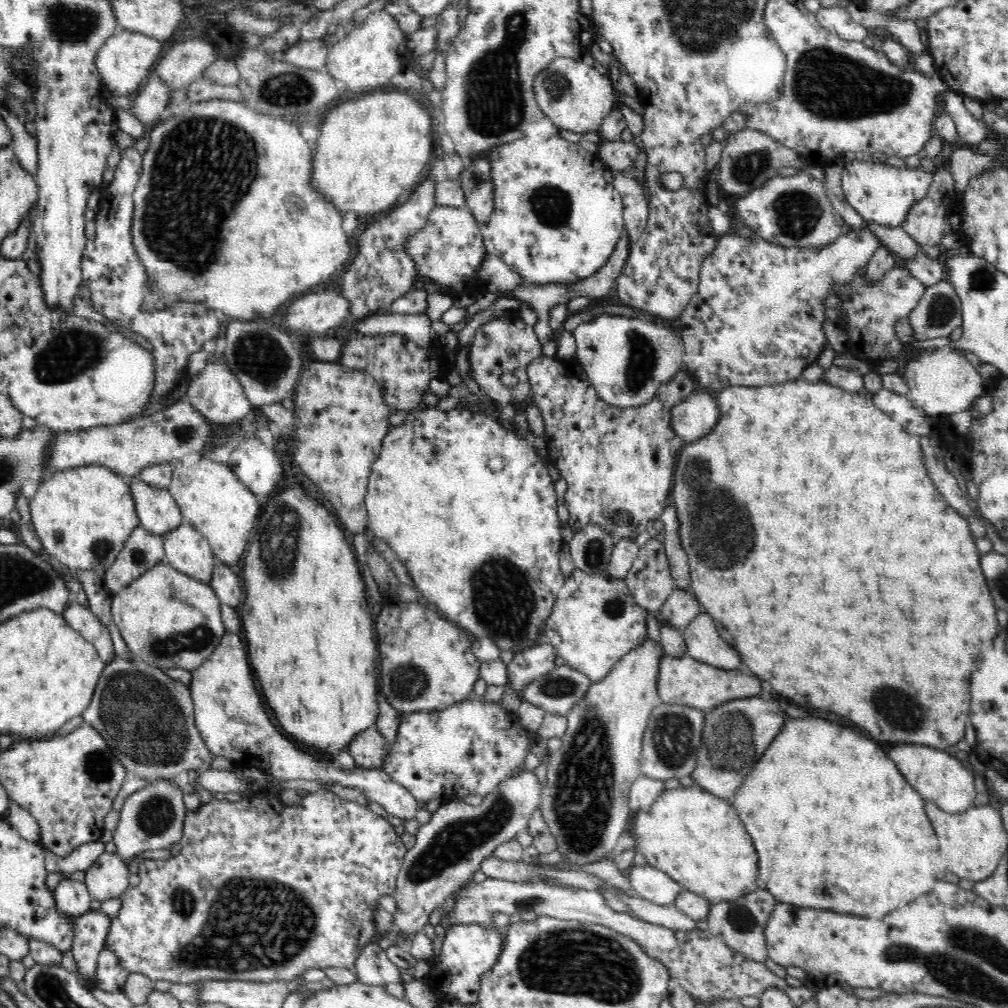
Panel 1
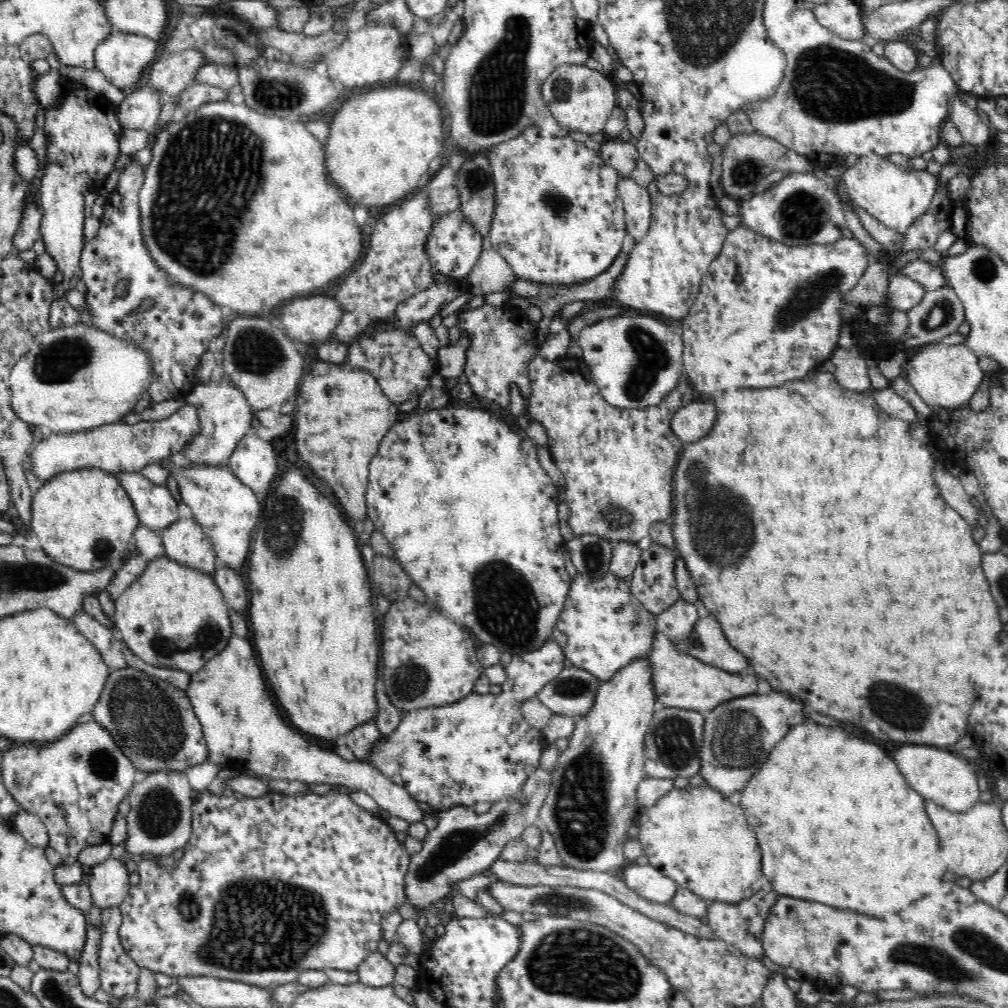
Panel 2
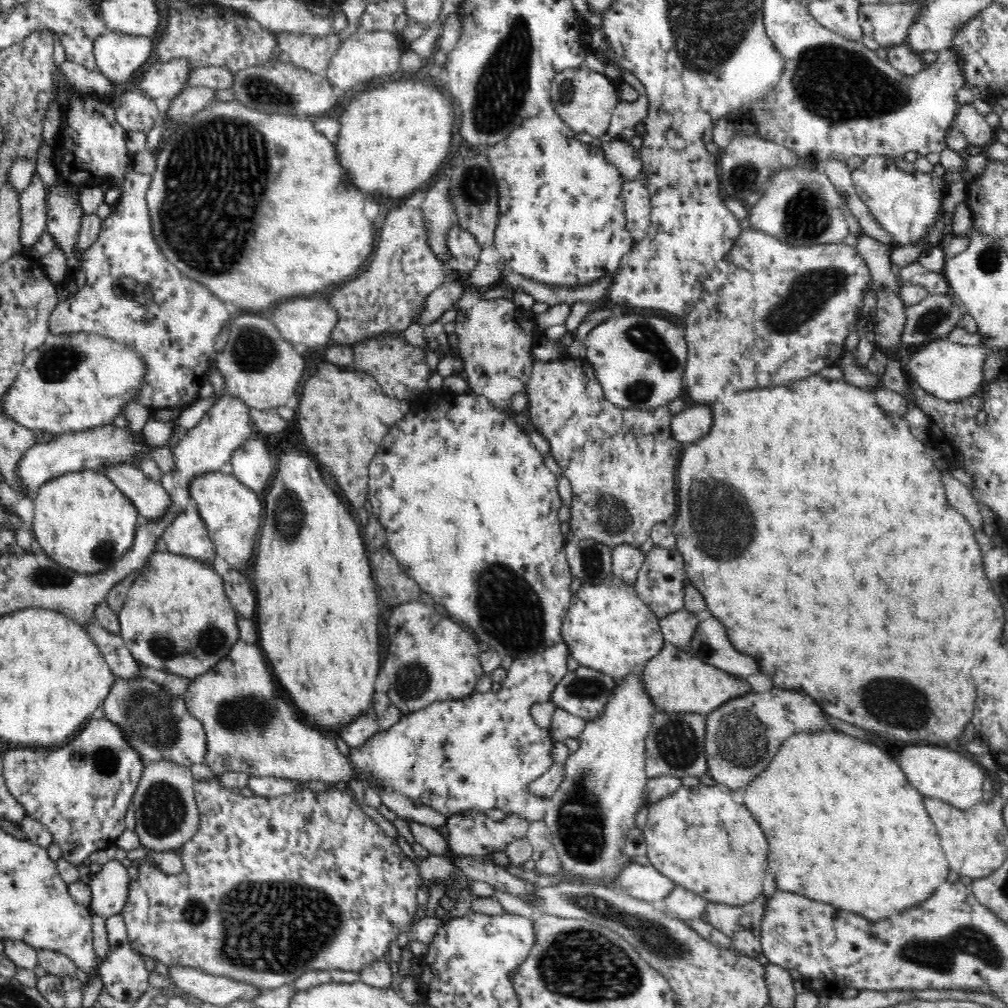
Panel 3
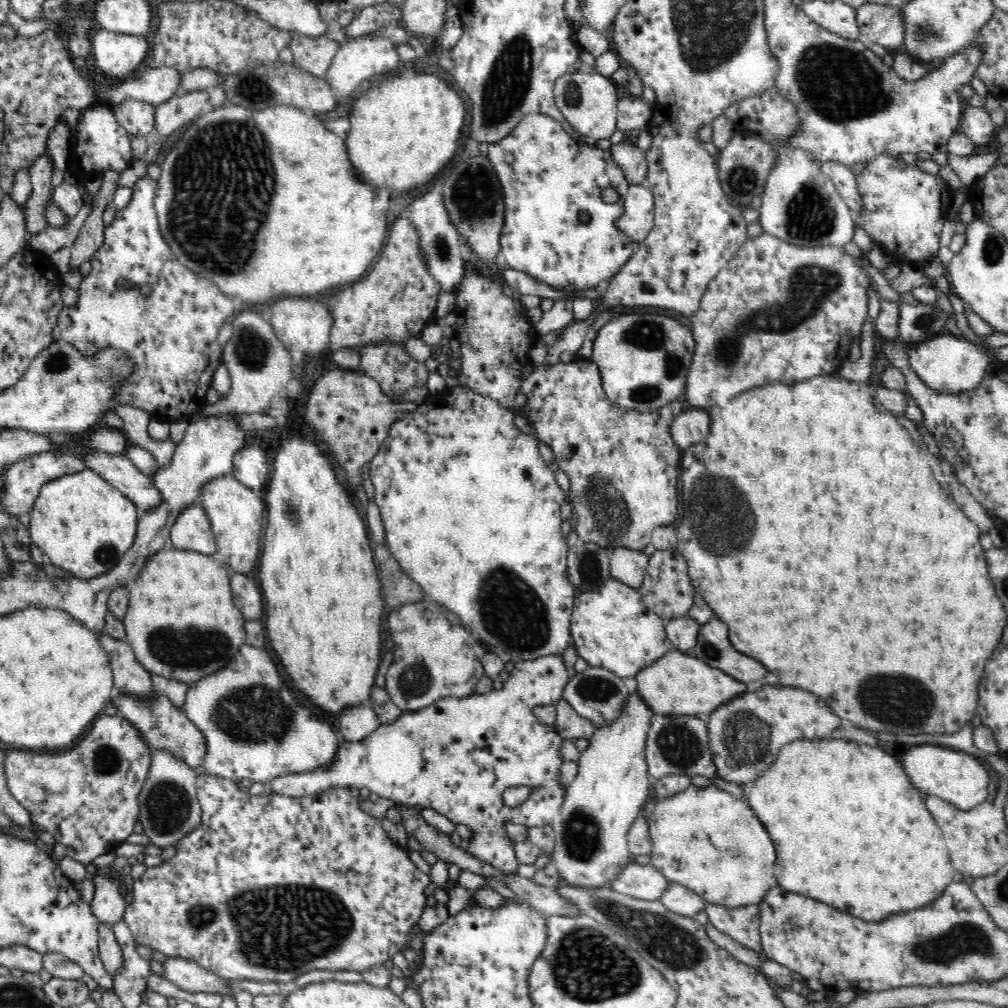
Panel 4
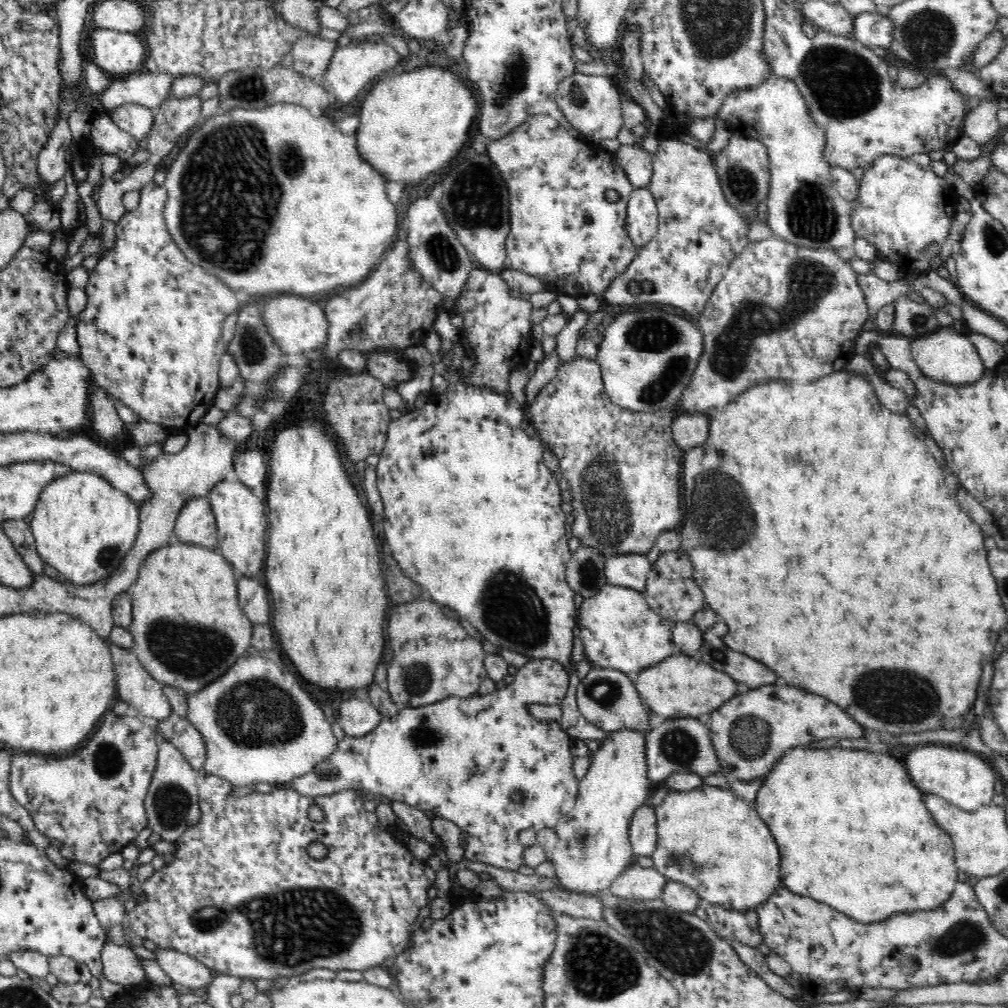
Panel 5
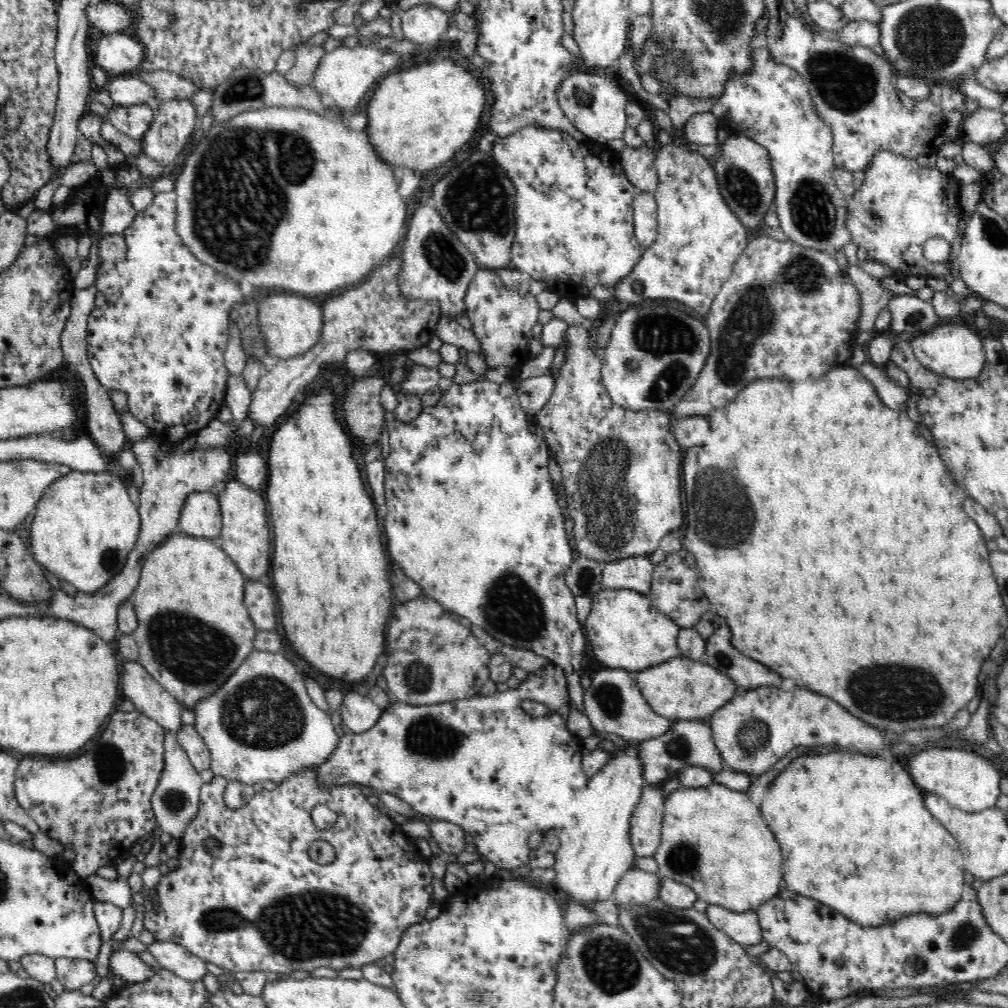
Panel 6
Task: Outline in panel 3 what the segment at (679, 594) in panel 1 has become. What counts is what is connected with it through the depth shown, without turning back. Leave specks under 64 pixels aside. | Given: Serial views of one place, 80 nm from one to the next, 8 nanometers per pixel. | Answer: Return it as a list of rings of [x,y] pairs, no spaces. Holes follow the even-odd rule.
[[[686,608],[660,618],[658,622],[663,641],[670,642],[678,647],[688,644],[695,645],[694,637],[700,620]]]

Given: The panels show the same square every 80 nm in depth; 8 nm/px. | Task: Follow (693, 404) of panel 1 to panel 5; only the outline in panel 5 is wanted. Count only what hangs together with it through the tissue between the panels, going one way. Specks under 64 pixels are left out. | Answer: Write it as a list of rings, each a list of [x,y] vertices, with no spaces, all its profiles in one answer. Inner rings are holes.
[[[678,412],[671,427],[673,439],[684,450],[704,444],[709,435],[708,417],[698,412]]]

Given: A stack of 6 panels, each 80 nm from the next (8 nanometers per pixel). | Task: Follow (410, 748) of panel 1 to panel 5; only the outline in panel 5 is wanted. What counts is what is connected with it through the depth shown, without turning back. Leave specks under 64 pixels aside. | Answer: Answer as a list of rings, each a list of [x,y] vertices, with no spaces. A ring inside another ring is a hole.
[[[532,659],[527,662],[523,667],[518,667],[518,670],[514,676],[514,680],[505,688],[496,689],[492,695],[482,696],[474,694],[466,699],[458,697],[450,697],[434,704],[429,704],[418,708],[403,708],[399,709],[398,714],[393,717],[383,717],[380,724],[376,728],[372,729],[372,732],[368,734],[353,737],[344,735],[341,740],[337,742],[336,750],[332,756],[330,756],[324,762],[316,765],[312,772],[300,776],[300,778],[294,778],[286,785],[290,785],[292,789],[296,789],[298,793],[304,796],[322,796],[331,795],[332,792],[338,792],[348,789],[354,789],[360,793],[364,791],[373,792],[373,794],[381,794],[382,797],[395,801],[404,801],[404,803],[410,806],[416,807],[427,814],[434,816],[440,816],[446,820],[450,820],[454,824],[457,824],[462,832],[465,833],[467,844],[465,846],[464,859],[478,861],[484,864],[491,864],[498,868],[506,868],[506,870],[517,871],[520,866],[524,866],[524,846],[518,839],[518,832],[522,830],[533,830],[536,833],[536,844],[538,845],[538,832],[540,830],[552,830],[555,832],[556,824],[560,824],[560,818],[564,814],[568,814],[574,806],[576,806],[576,796],[578,796],[578,782],[574,771],[572,771],[572,761],[574,757],[570,753],[570,746],[575,740],[558,723],[554,722],[542,722],[536,720],[527,709],[529,704],[543,704],[543,705],[560,705],[560,702],[564,700],[566,691],[568,690],[569,674],[564,668],[563,664],[550,659]],[[512,792],[521,792],[522,801],[512,801],[510,794]]]

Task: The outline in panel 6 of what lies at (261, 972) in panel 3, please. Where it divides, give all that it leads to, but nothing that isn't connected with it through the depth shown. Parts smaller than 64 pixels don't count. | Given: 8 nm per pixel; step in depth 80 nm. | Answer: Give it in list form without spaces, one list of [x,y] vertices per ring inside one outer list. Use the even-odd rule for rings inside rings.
[[[316,768],[306,769],[281,780],[274,790],[263,789],[257,792],[251,800],[239,809],[230,809],[224,803],[223,797],[227,783],[223,776],[215,775],[209,783],[203,783],[200,786],[198,812],[188,823],[183,836],[180,838],[181,849],[177,857],[179,865],[177,869],[162,875],[158,886],[155,888],[159,902],[151,911],[145,912],[143,929],[149,930],[158,941],[172,941],[180,944],[202,961],[215,964],[228,972],[262,971],[269,977],[288,977],[292,972],[312,972],[320,966],[336,971],[342,971],[344,968],[366,969],[373,966],[374,961],[382,960],[388,955],[394,955],[404,931],[411,924],[419,923],[425,919],[424,916],[426,916],[426,910],[428,910],[430,898],[432,898],[429,887],[432,884],[433,872],[428,864],[428,858],[420,855],[418,847],[414,844],[414,839],[406,835],[399,824],[390,819],[387,814],[382,814],[382,811],[378,811],[374,805],[368,802],[366,799],[367,792],[364,789],[352,785],[318,785],[316,783]],[[318,804],[328,806],[339,816],[336,823],[329,829],[320,830],[312,821],[310,812]],[[206,838],[214,838],[220,842],[221,847],[211,853],[206,851],[204,849]],[[316,840],[326,840],[328,844],[334,846],[335,859],[331,863],[320,865],[310,859],[308,848]]]

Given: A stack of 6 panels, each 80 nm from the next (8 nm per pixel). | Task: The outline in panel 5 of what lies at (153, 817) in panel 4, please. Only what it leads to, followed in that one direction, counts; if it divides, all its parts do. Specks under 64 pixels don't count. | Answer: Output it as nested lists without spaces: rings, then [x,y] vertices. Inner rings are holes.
[[[168,739],[159,740],[158,745],[156,770],[152,774],[152,780],[144,798],[144,807],[148,815],[148,827],[152,832],[160,834],[161,840],[174,843],[190,826],[200,820],[199,787],[197,786],[199,779],[197,770],[190,766],[180,750],[170,744]]]

